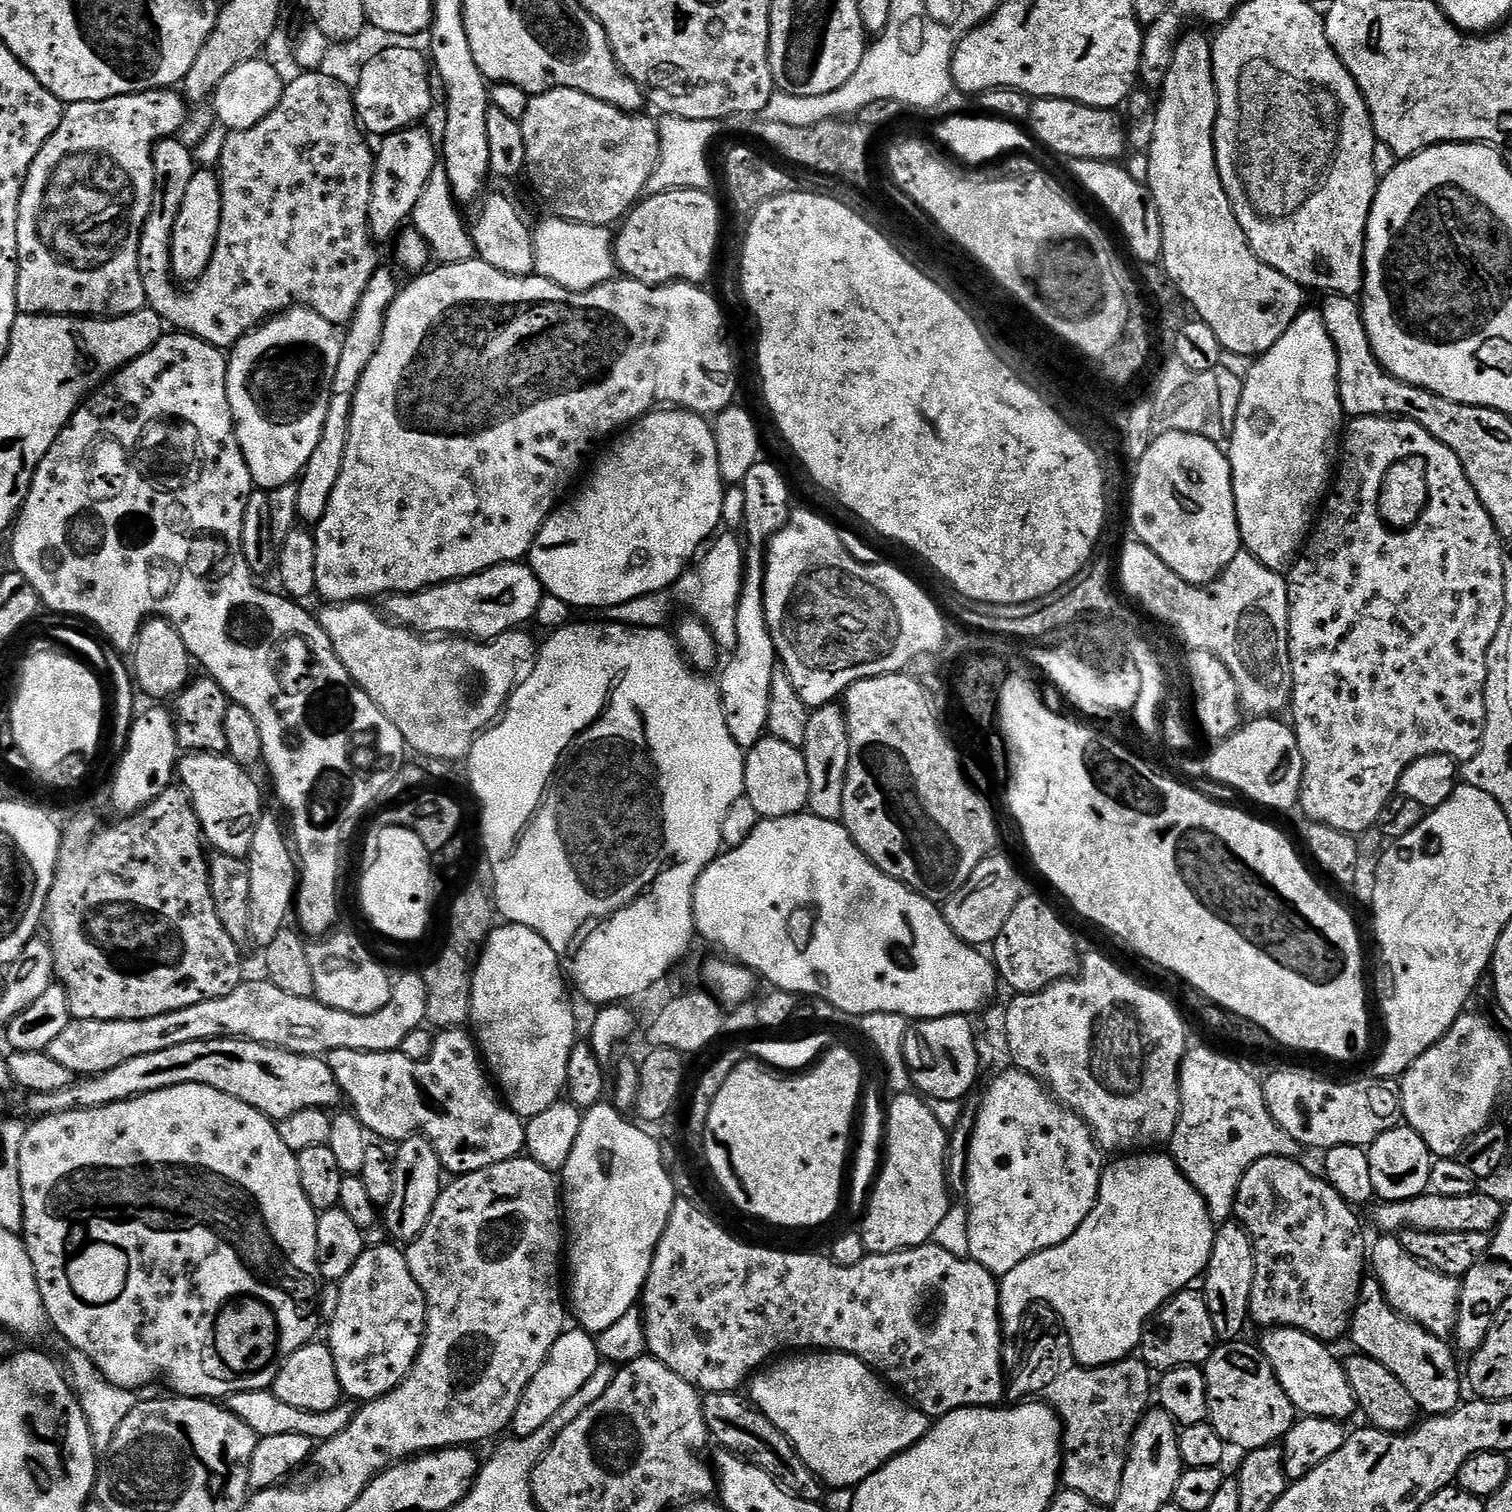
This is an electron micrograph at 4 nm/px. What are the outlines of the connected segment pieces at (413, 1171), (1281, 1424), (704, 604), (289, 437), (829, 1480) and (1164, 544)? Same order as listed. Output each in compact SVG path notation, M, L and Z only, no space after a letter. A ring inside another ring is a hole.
M422 1135L408 1136L405 1140L399 1141L395 1148L396 1156L394 1152L394 1155L391 1157L394 1186L390 1189L390 1202L382 1205L382 1228L384 1224L385 1230L393 1236L393 1238L391 1237L393 1241L404 1240L403 1242L411 1242L415 1240L418 1233L426 1226L426 1222L434 1210L434 1202L440 1196L442 1191L442 1179L440 1180L442 1169L434 1146Z
M1243 1339L1217 1343L1210 1358L1202 1365L1206 1378L1206 1398L1208 1399L1208 1420L1212 1429L1224 1439L1225 1445L1244 1448L1253 1452L1259 1448L1271 1448L1284 1436L1298 1419L1296 1407L1290 1402L1286 1390L1278 1382L1270 1362L1263 1351L1252 1344L1244 1344Z
M719 533L713 539L699 560L672 584L670 591L642 595L641 598L619 603L616 607L603 609L603 619L609 623L632 625L635 628L664 628L674 602L692 610L691 613L710 630L717 649L721 653L731 654L737 643L736 609L744 578L745 549L737 533L725 533Z
M293 306L249 332L231 349L226 370L226 398L230 402L238 446L257 489L271 490L293 483L304 471L306 462L310 462L310 454L314 454L314 446L318 446L326 426L341 343L337 325L326 322L313 308Z
M812 1350L807 1354L792 1354L777 1359L751 1377L751 1388L751 1403L760 1409L763 1416L770 1418L774 1426L778 1426L780 1433L794 1446L798 1458L802 1458L812 1475L829 1489L855 1489L887 1460L893 1460L919 1442L930 1427L930 1418L926 1413L897 1395L868 1365L845 1352Z
M1164 432L1151 441L1146 454L1142 454L1135 468L1136 477L1132 480L1132 528L1136 531L1135 539L1145 544L1150 550L1154 550L1154 554L1158 554L1158 558L1162 558L1162 562L1166 562L1166 566L1170 566L1170 570L1174 570L1174 574L1178 574L1178 578L1182 578L1186 583L1207 586L1215 582L1226 570L1226 566L1230 566L1230 562L1234 562L1234 558L1242 550L1236 499L1232 485L1232 467L1228 461L1227 451L1219 443L1200 437L1198 434Z

